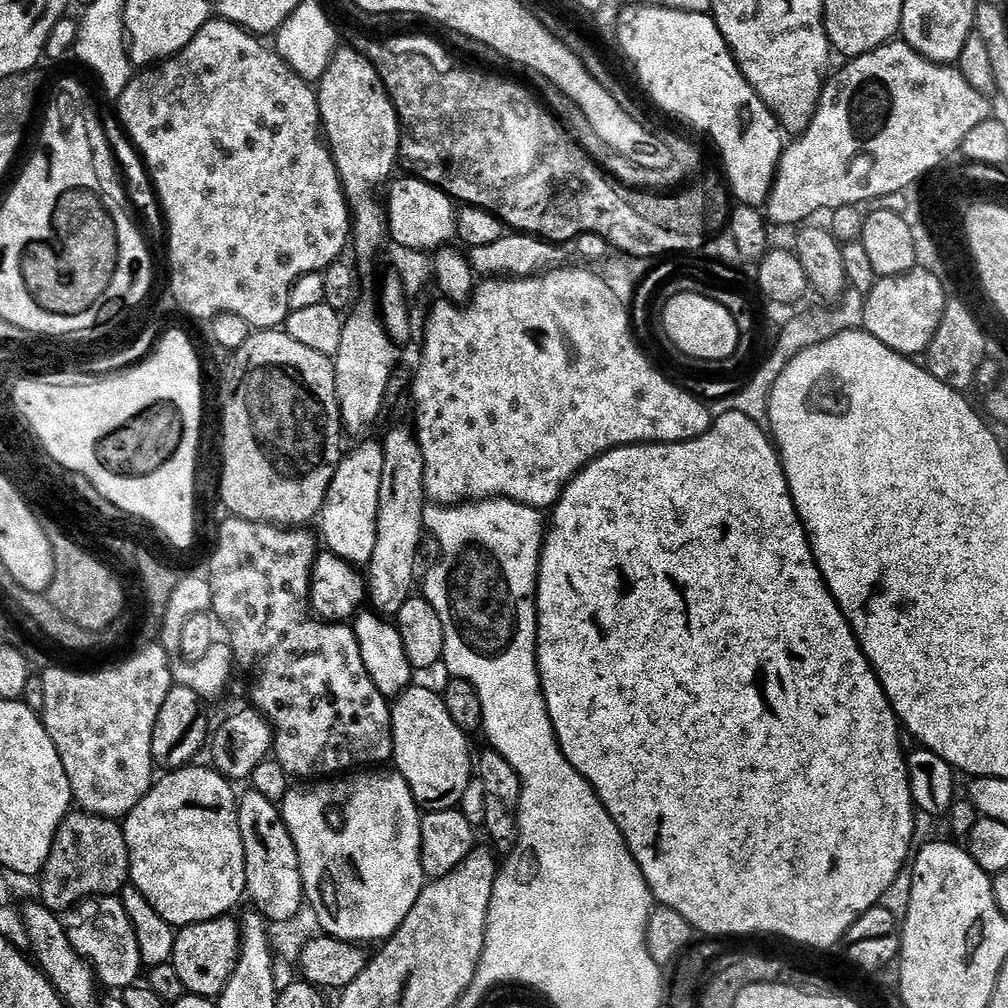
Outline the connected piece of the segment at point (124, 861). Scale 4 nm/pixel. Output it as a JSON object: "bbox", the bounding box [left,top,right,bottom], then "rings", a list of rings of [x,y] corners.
{"bbox":[38,810,129,914],"rings":[[[72,810],[61,822],[44,869],[38,876],[39,899],[44,907],[60,914],[63,908],[87,896],[115,897],[129,880],[128,847],[123,827],[115,819]]]}

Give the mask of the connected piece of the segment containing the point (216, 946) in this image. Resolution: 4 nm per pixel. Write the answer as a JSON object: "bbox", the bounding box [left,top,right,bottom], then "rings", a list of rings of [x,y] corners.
{"bbox":[170,915,240,998],"rings":[[[231,915],[219,916],[216,920],[207,920],[191,924],[179,929],[176,933],[174,950],[170,961],[171,967],[176,967],[176,976],[185,984],[187,991],[194,996],[216,998],[223,991],[228,979],[235,970],[236,960],[240,954],[240,927]]]}

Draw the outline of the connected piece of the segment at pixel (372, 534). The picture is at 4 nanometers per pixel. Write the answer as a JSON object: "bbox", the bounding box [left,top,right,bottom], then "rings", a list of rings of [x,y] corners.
{"bbox":[318,438,382,566],"rings":[[[371,438],[365,439],[362,442],[365,444],[360,445],[354,452],[350,453],[349,456],[347,453],[347,455],[341,459],[340,465],[336,468],[334,478],[330,482],[330,490],[326,494],[324,505],[322,506],[322,510],[320,511],[320,515],[318,517],[318,525],[320,524],[321,532],[319,532],[319,535],[322,537],[322,540],[322,535],[324,535],[324,540],[326,543],[328,543],[326,544],[327,551],[344,560],[345,563],[353,566],[367,566],[371,562],[371,555],[374,554],[375,539],[378,536],[379,491],[382,487],[382,447],[379,443],[377,443],[377,441],[375,444],[375,442],[370,439]]]}

